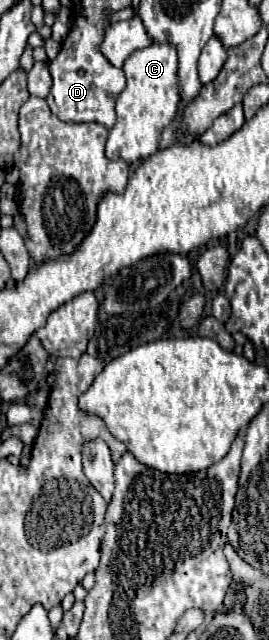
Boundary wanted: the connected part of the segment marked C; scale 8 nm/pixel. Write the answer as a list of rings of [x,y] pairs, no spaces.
[[[151,44],[143,50],[133,52],[125,64],[123,72],[127,78],[125,90],[117,98],[117,122],[109,130],[105,144],[105,156],[109,160],[125,160],[127,164],[147,160],[157,152],[157,136],[161,128],[169,126],[177,114],[177,52],[171,44]]]

